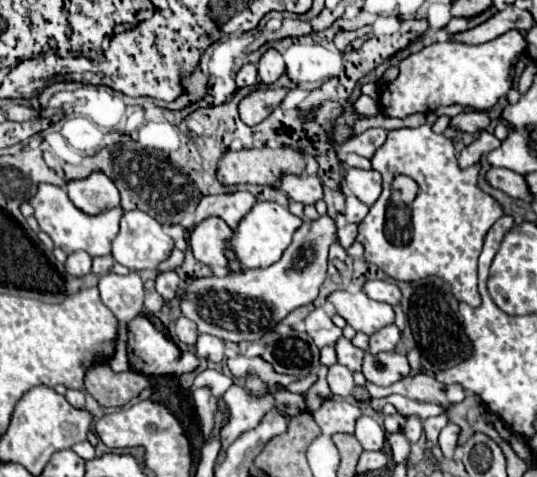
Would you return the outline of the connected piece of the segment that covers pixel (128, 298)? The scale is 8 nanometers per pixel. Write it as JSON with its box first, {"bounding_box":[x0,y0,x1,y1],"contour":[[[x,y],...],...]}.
{"bounding_box":[98,272,144,326],"contour":[[[108,272],[100,276],[98,290],[104,306],[112,310],[112,314],[118,318],[122,326],[132,322],[138,314],[142,314],[144,284],[136,272],[130,272],[128,276]]]}

